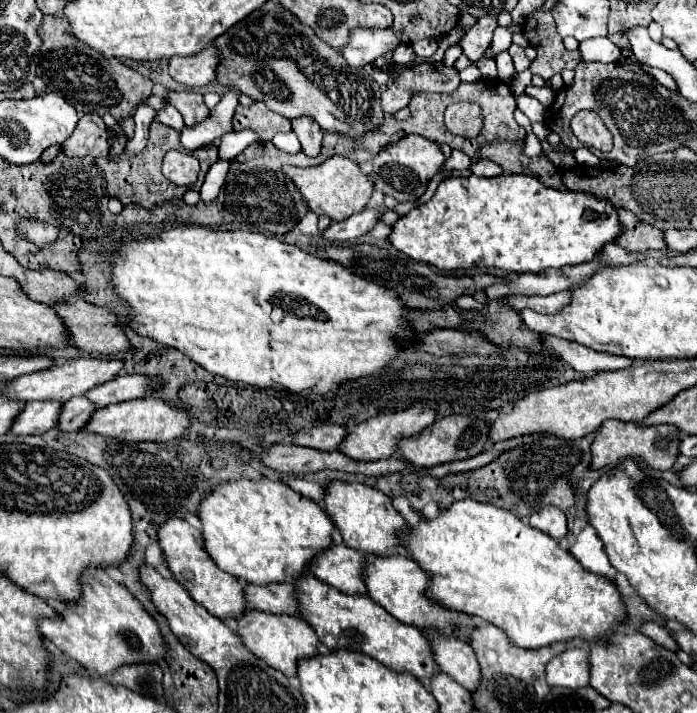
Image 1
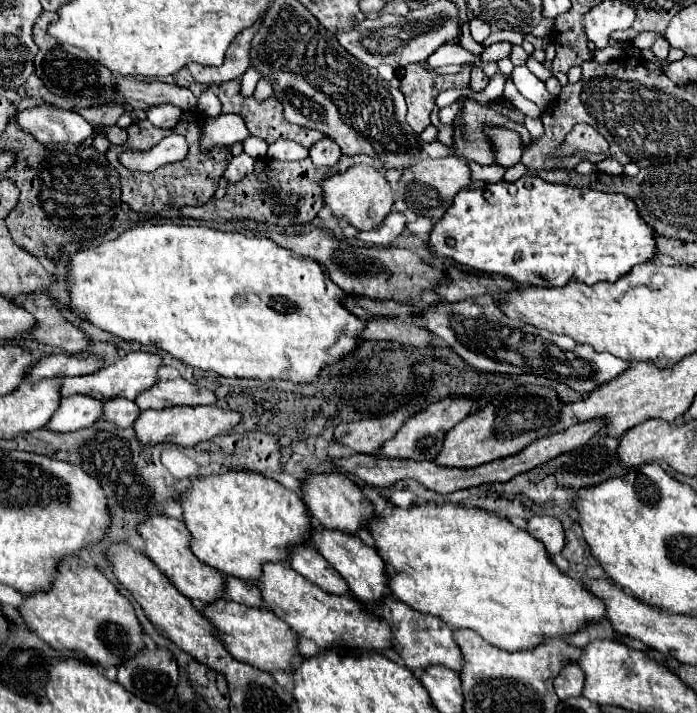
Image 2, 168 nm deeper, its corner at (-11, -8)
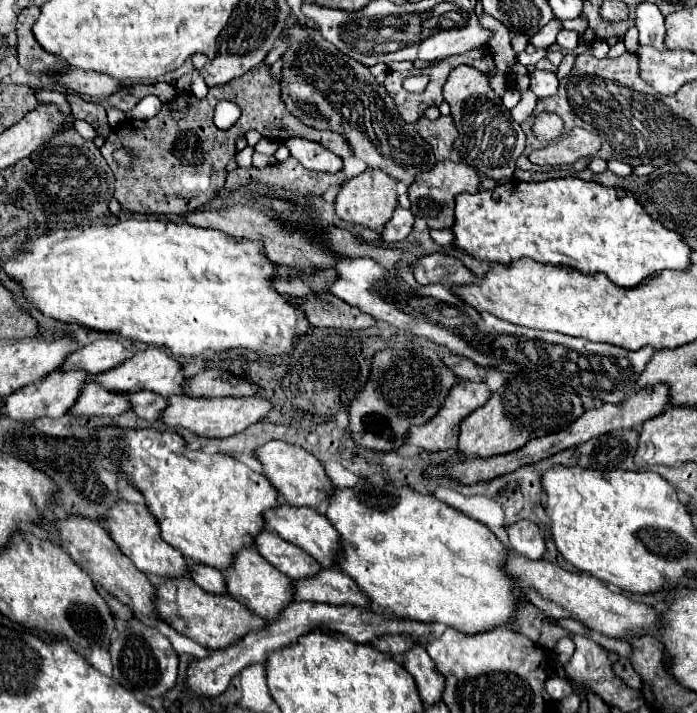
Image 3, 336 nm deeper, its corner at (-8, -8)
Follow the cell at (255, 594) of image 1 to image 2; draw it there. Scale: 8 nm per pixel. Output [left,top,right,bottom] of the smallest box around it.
[223,576,263,606]

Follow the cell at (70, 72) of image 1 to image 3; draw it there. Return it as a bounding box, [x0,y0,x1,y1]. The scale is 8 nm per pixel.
[18,8,68,76]

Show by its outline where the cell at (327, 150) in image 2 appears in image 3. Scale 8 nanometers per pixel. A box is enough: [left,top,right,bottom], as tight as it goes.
[284,138,342,172]

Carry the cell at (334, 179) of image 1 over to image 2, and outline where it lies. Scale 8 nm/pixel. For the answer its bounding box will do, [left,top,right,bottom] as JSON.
[321,166,393,230]

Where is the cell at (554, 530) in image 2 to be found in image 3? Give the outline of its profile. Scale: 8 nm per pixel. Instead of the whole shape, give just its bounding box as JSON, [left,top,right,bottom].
[508,520,546,560]

